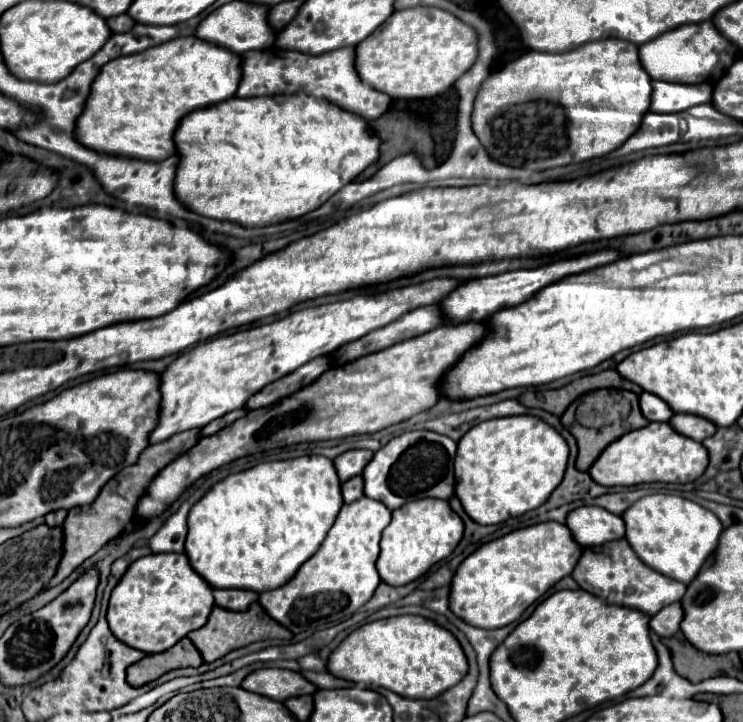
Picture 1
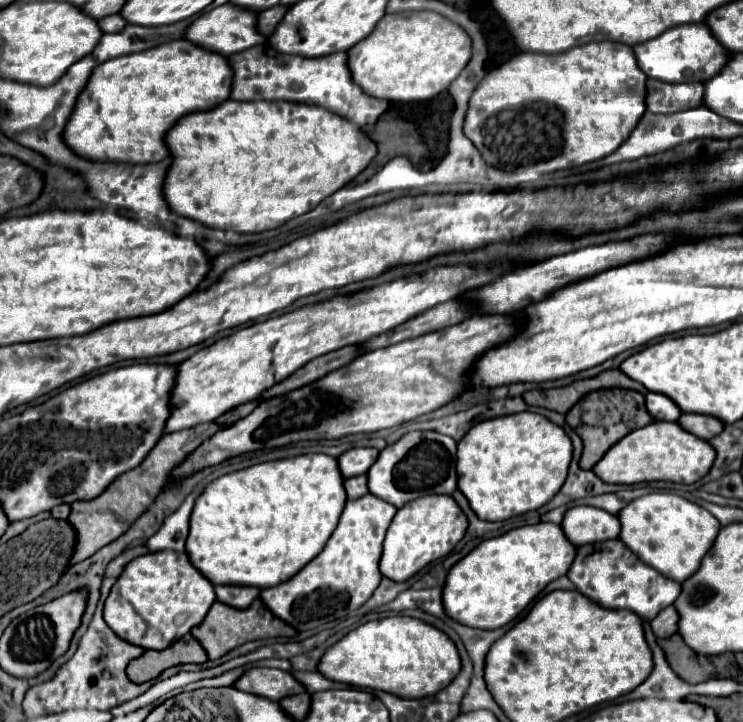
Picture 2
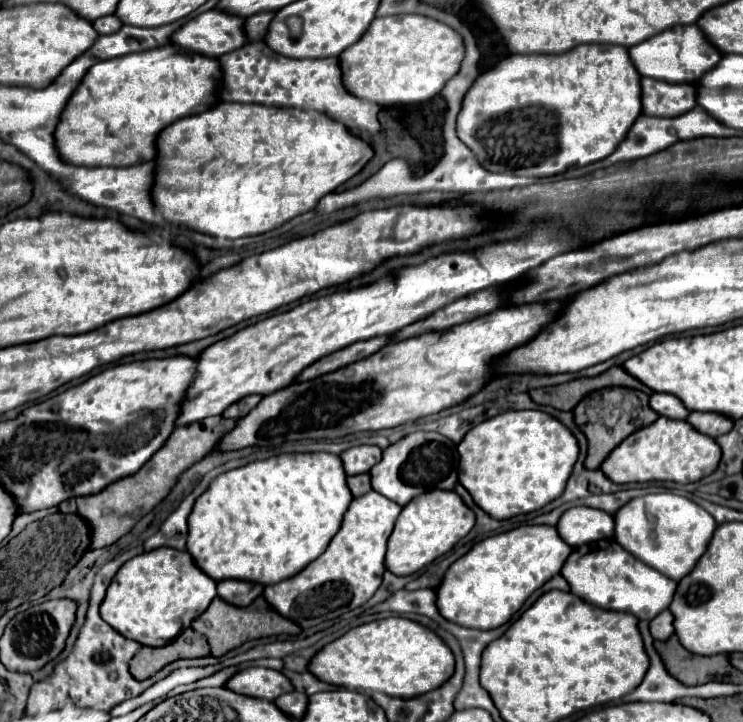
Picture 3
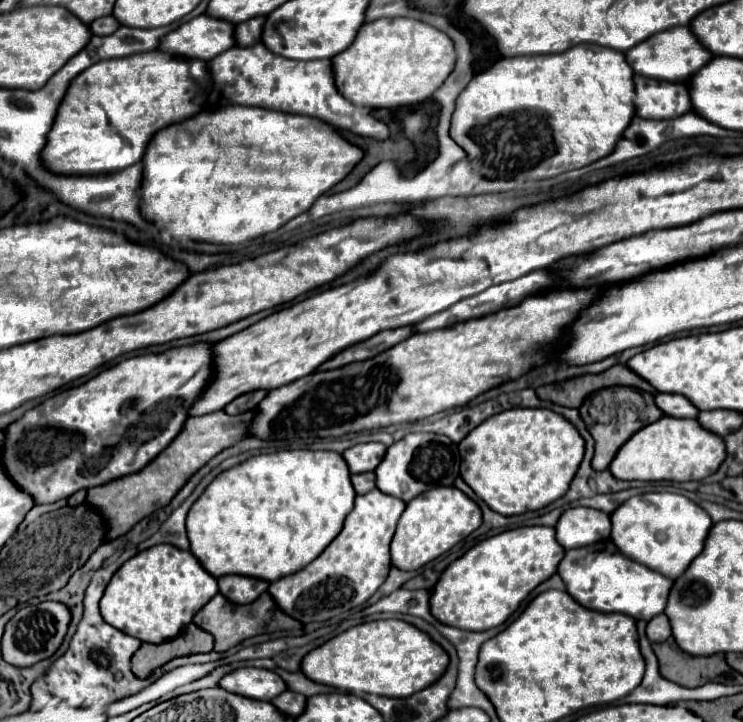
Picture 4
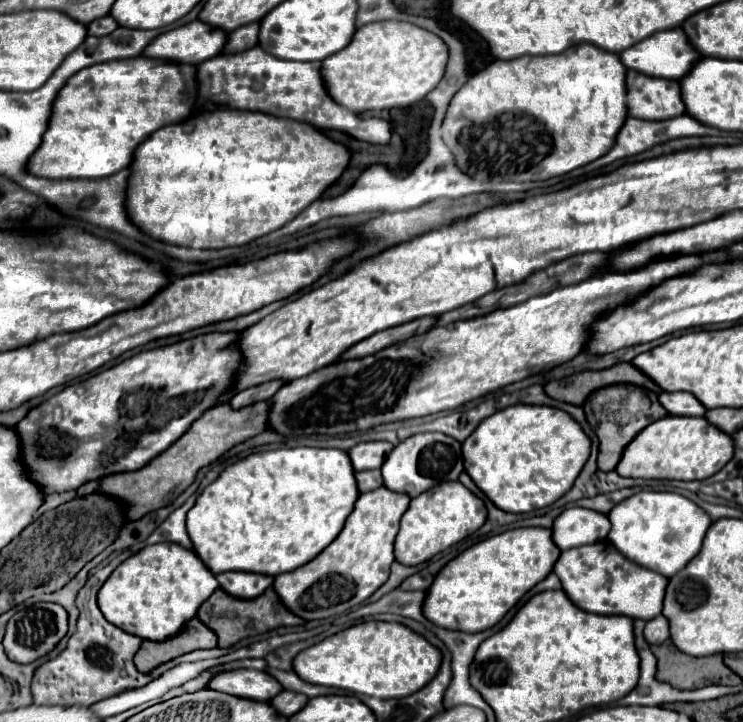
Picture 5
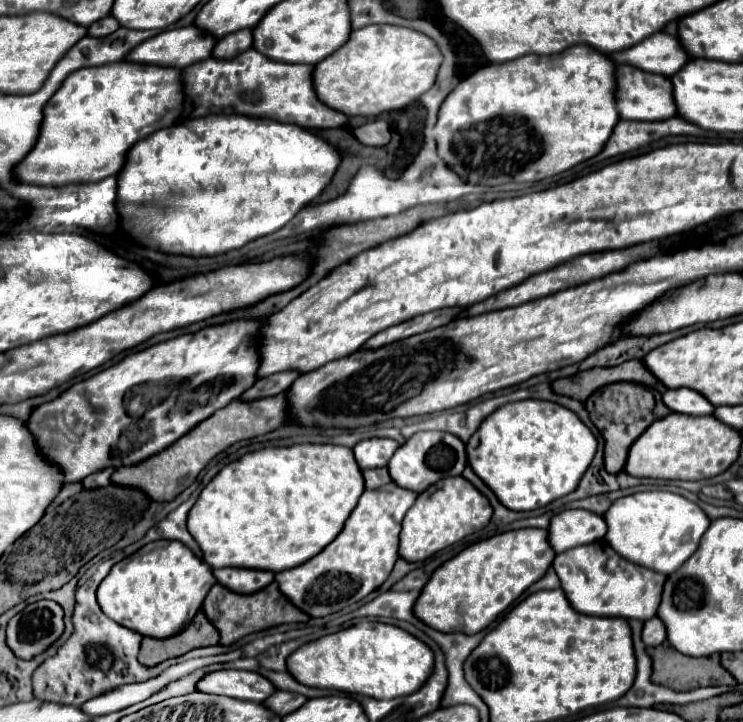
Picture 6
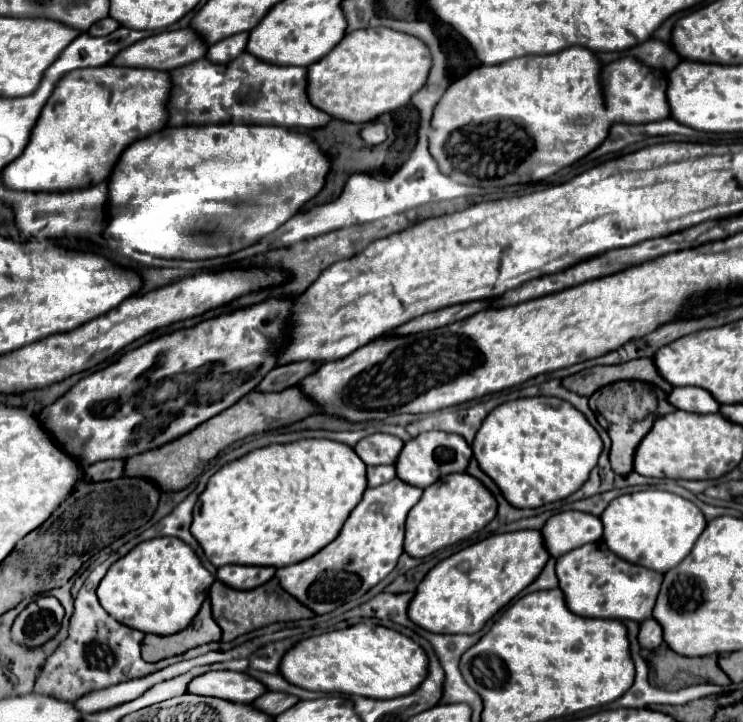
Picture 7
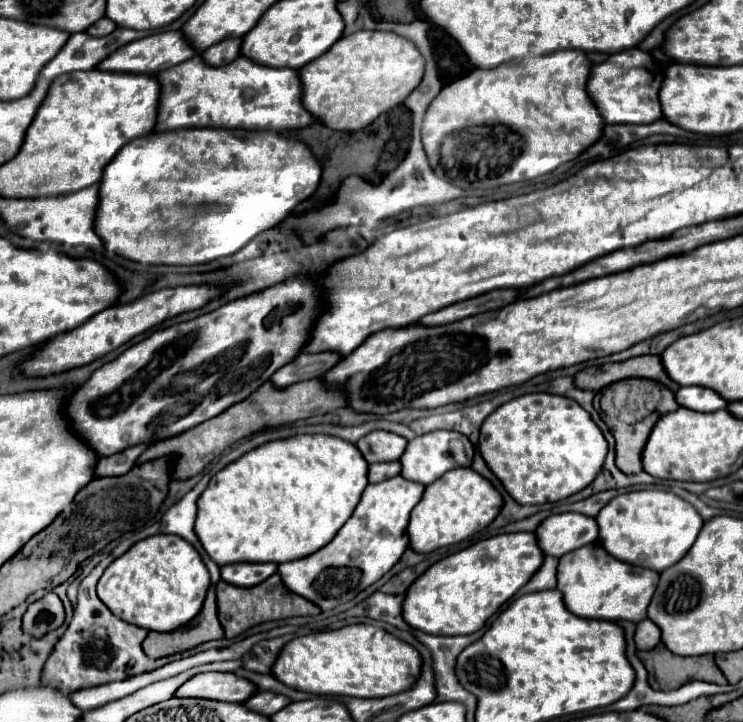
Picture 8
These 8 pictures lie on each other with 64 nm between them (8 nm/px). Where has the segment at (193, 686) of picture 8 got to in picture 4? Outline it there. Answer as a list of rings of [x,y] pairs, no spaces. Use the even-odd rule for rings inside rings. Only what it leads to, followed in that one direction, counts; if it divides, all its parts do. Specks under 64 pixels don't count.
[[[238,668],[232,674],[226,674],[220,680],[220,686],[228,692],[268,702],[288,688],[276,672],[264,668]]]

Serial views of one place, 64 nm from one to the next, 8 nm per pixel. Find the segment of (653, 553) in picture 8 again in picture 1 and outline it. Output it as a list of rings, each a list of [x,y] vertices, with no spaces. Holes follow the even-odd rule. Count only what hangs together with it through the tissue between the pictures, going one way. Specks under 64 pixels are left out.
[[[652,494],[634,502],[624,514],[626,540],[634,552],[656,572],[672,576],[684,584],[690,584],[700,572],[706,558],[716,550],[718,536],[722,534],[722,522],[704,506],[674,494]]]

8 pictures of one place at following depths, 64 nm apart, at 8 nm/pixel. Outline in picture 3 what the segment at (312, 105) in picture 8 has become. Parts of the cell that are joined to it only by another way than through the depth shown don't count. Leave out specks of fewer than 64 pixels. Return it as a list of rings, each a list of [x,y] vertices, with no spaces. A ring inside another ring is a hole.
[[[422,14],[376,18],[368,32],[340,54],[348,92],[382,106],[418,104],[434,98],[460,70],[464,40],[448,24]]]

